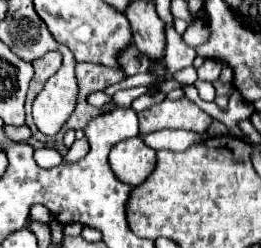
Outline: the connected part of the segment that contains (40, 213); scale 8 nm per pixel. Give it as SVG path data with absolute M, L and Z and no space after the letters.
M35 204L35 206L31 208L31 214L29 214L29 218L37 220L37 222L45 222L45 224L53 220L53 216L49 214L49 210L47 210L43 204Z

